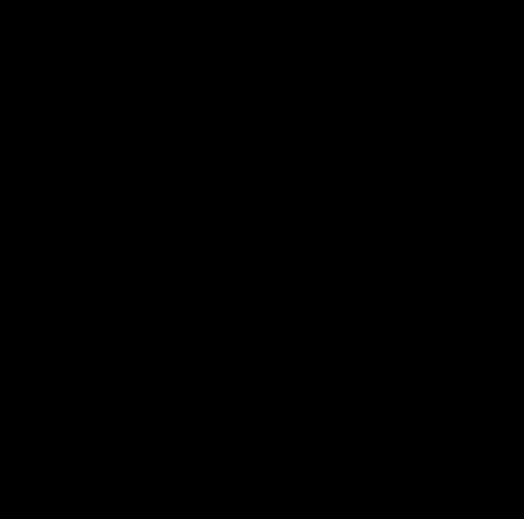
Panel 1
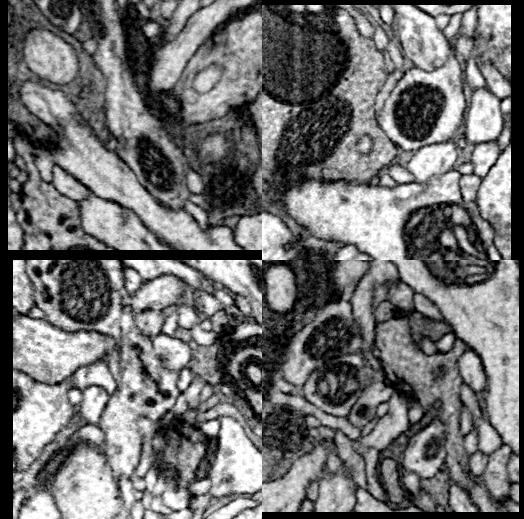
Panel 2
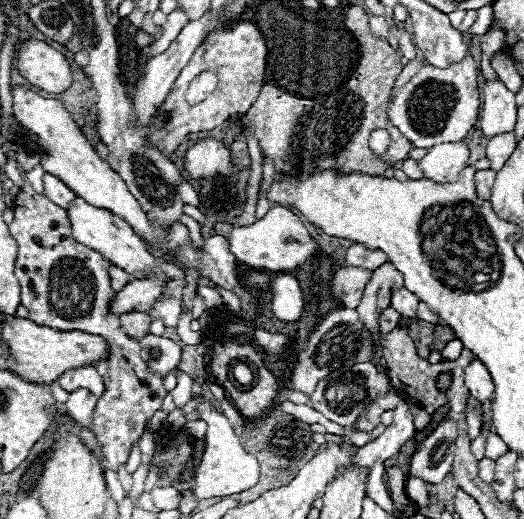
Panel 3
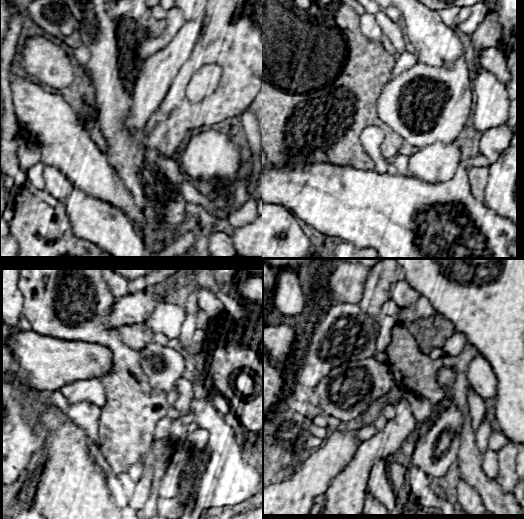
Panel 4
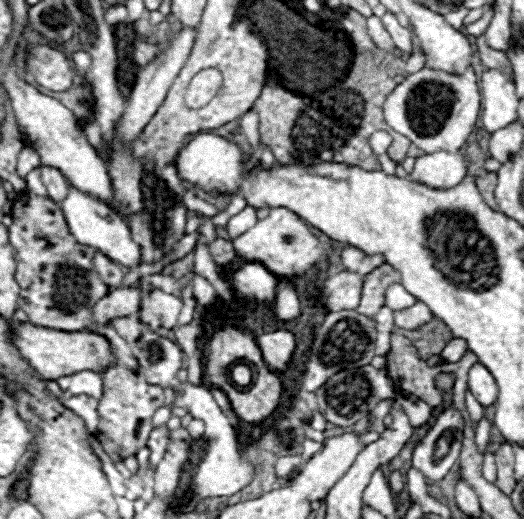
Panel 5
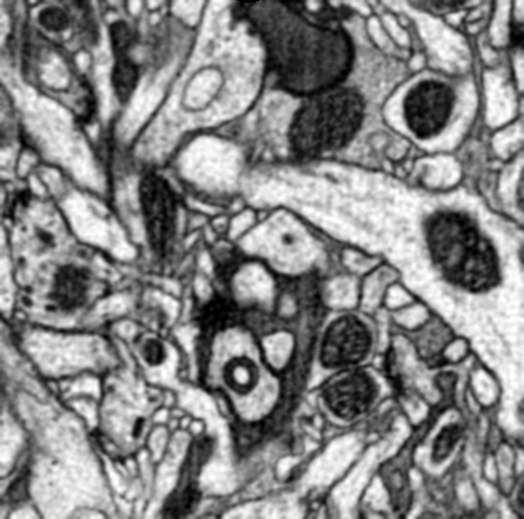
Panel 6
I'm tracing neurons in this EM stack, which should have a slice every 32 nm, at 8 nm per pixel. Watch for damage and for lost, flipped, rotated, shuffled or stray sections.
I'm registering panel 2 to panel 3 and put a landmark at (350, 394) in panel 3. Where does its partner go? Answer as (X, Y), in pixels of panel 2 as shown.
(344, 386)

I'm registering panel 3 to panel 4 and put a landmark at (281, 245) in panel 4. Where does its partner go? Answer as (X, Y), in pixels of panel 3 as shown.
(289, 248)

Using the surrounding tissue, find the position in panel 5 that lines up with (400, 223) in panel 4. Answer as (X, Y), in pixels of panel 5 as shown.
(408, 226)

